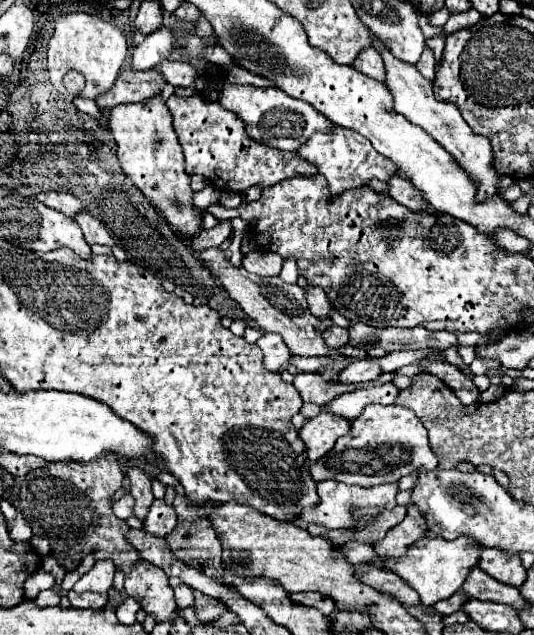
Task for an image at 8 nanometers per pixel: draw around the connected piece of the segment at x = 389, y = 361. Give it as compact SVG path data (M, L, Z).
M389 352L381 358L375 358L377 364L383 368L383 372L395 372L407 364L417 364L419 360L429 358L429 360L441 360L439 356L431 356L429 352Z

